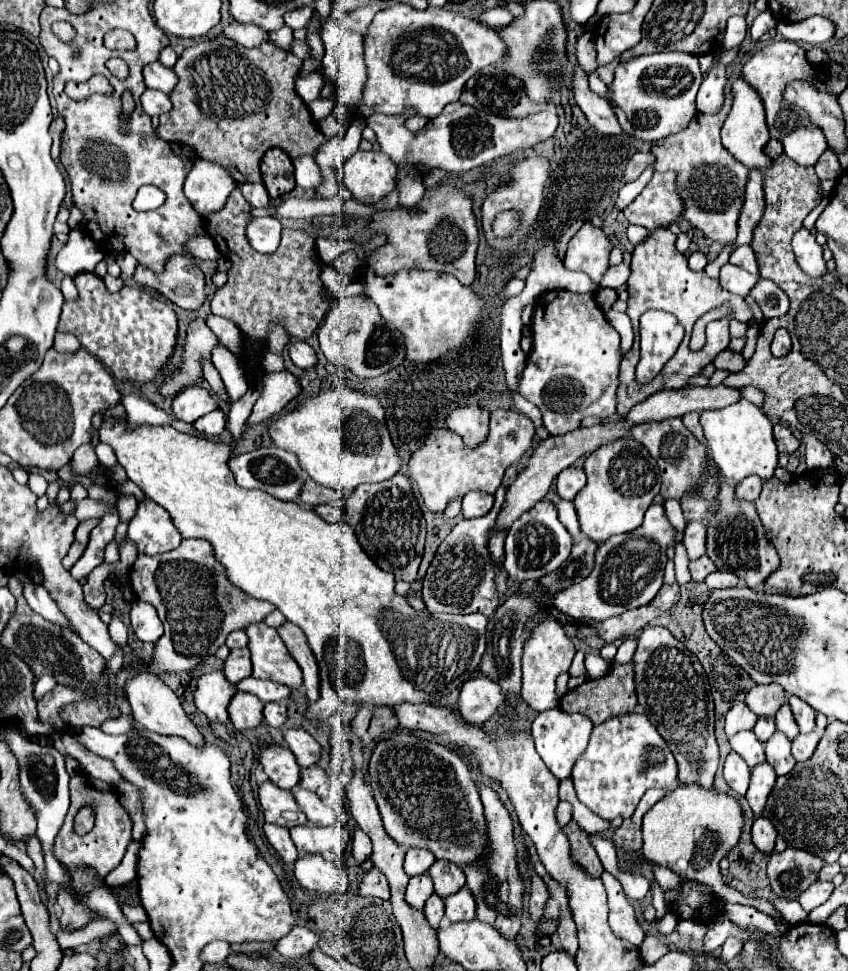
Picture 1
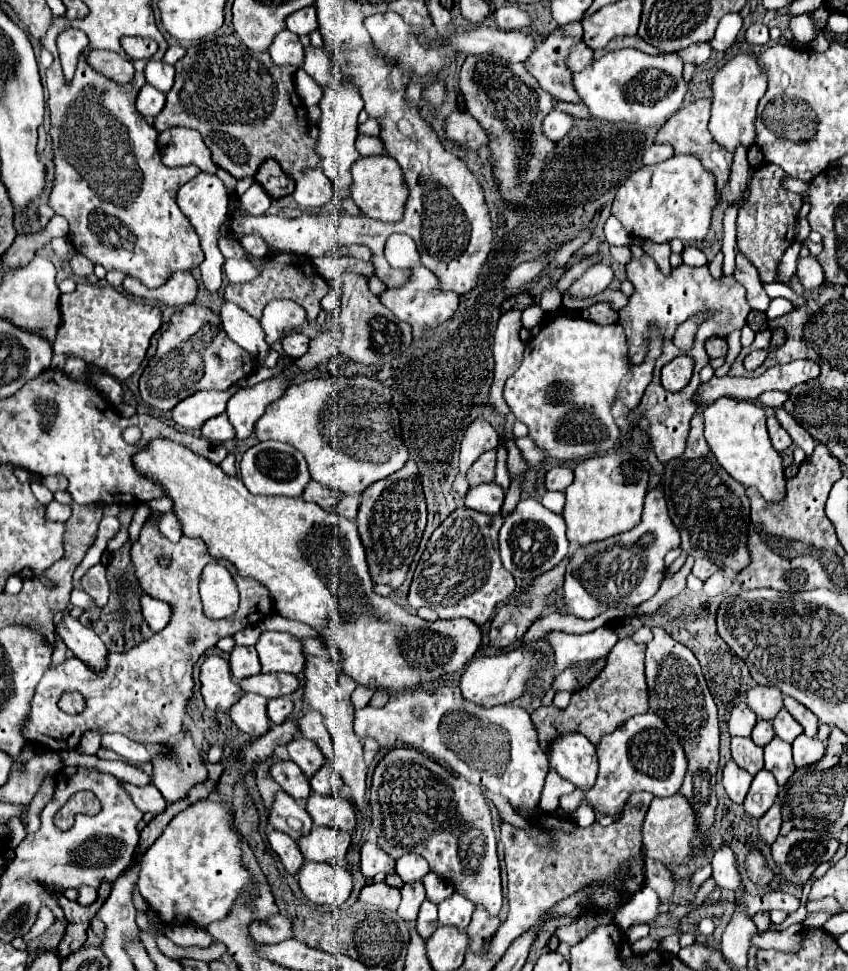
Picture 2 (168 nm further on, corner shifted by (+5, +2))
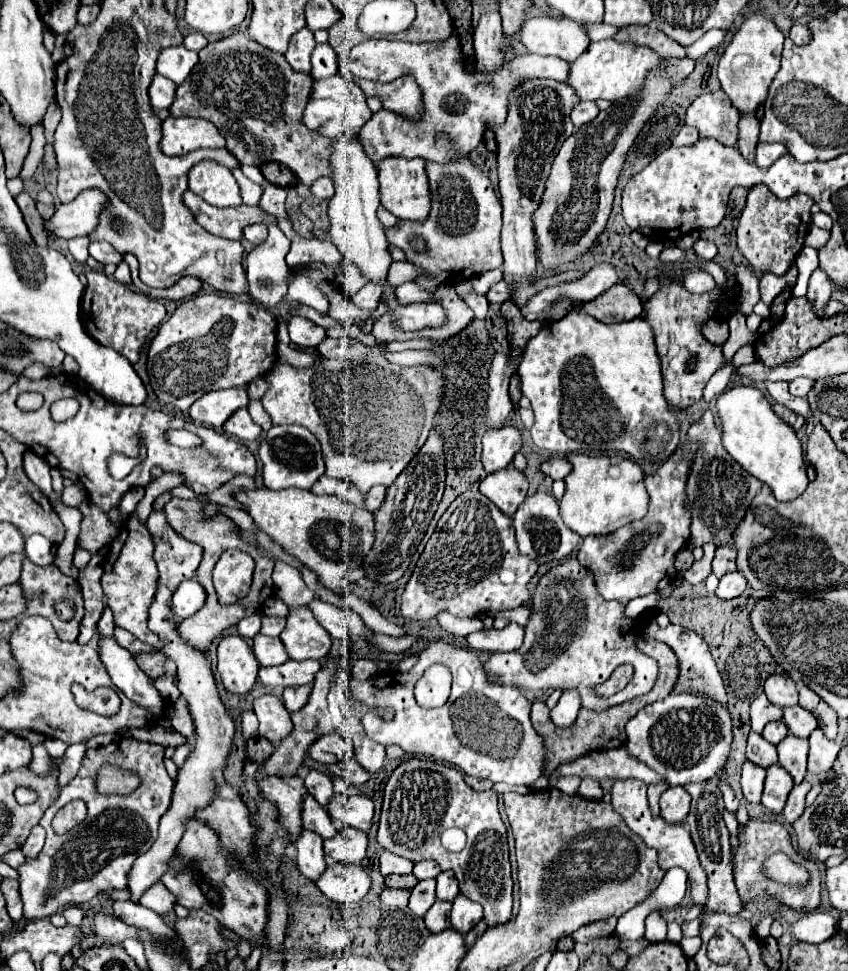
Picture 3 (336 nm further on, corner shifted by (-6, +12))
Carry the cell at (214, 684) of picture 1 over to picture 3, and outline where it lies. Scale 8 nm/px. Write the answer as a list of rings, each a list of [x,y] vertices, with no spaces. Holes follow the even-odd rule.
[[[224,636],[218,644],[218,672],[226,690],[234,694],[246,694],[252,690],[258,678],[258,662],[250,644],[238,636]]]

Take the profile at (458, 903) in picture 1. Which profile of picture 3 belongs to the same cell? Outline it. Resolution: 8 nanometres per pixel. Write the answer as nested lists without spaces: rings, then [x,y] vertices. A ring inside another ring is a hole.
[[[458,894],[454,900],[454,906],[452,906],[450,920],[452,920],[454,930],[460,930],[460,934],[466,934],[482,920],[482,910],[476,902],[470,902],[468,898]]]

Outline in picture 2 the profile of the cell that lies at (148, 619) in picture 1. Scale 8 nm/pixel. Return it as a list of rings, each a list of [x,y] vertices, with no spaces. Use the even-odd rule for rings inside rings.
[[[143,594],[139,604],[141,604],[143,620],[149,624],[149,628],[153,632],[159,632],[161,628],[167,626],[169,618],[171,618],[171,606],[167,602],[161,602],[161,600],[155,600],[155,598]]]

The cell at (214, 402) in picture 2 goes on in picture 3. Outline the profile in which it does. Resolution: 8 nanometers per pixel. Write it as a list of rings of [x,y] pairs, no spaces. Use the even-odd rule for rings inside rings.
[[[228,388],[228,390],[214,390],[204,394],[196,400],[190,408],[190,418],[198,424],[208,424],[210,428],[220,430],[224,422],[240,408],[248,406],[246,388]]]

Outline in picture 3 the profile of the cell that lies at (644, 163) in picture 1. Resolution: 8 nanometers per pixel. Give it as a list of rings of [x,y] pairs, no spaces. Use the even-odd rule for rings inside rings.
[[[682,126],[682,130],[678,132],[678,136],[672,140],[674,146],[688,146],[688,144],[694,144],[700,136],[696,134],[696,128],[692,126]]]

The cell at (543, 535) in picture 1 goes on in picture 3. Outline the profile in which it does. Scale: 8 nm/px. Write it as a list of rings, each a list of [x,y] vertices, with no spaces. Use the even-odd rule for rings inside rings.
[[[536,492],[534,496],[528,496],[518,512],[512,516],[514,520],[514,528],[516,528],[516,540],[518,540],[518,548],[522,554],[534,558],[538,564],[544,562],[560,562],[562,558],[568,558],[580,542],[580,536],[576,532],[572,532],[560,518],[560,510],[558,510],[558,500],[552,494],[546,492]]]

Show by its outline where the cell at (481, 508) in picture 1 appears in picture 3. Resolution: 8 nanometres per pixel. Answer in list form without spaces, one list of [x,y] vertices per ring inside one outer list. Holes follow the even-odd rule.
[[[514,466],[488,474],[480,482],[480,492],[490,498],[506,516],[514,516],[528,492],[528,480]]]

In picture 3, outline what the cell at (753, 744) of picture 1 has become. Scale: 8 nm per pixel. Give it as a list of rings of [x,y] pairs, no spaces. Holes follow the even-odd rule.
[[[750,732],[750,738],[748,738],[748,750],[746,750],[746,756],[750,762],[762,766],[762,768],[768,768],[772,764],[778,762],[778,754],[776,754],[776,746],[766,742],[760,734],[756,732]]]

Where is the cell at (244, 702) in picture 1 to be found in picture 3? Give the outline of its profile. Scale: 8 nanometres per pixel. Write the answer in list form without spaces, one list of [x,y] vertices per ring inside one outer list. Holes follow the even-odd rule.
[[[264,694],[254,700],[254,712],[260,720],[258,736],[270,740],[274,746],[292,732],[292,720],[284,704],[274,694]]]

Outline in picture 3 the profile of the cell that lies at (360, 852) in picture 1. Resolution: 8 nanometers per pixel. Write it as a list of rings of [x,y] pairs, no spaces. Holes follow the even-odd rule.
[[[382,852],[380,856],[380,872],[382,876],[390,876],[390,874],[412,874],[412,862],[406,858],[400,858],[396,854],[390,852]]]

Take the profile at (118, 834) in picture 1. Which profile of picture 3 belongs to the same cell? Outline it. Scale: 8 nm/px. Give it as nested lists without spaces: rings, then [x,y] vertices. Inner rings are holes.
[[[116,740],[108,746],[90,748],[84,754],[82,768],[74,780],[70,780],[60,798],[44,812],[40,826],[46,830],[46,844],[36,860],[28,860],[18,868],[20,872],[20,894],[24,902],[26,920],[50,918],[66,904],[90,902],[104,890],[122,890],[128,884],[128,870],[134,860],[144,854],[158,834],[158,822],[166,814],[172,798],[174,782],[164,766],[164,746],[144,744],[138,740]],[[102,764],[116,764],[128,770],[136,770],[140,778],[146,778],[140,790],[130,796],[96,796],[94,778]],[[82,800],[88,808],[84,822],[74,828],[74,834],[56,836],[50,822],[54,814],[68,802]],[[58,852],[58,866],[56,866]]]

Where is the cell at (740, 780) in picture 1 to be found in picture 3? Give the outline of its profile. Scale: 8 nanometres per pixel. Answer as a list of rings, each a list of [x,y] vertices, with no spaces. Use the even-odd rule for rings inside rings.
[[[744,762],[744,766],[742,766],[742,792],[748,802],[760,802],[764,778],[766,778],[764,768],[760,768],[752,762]]]

